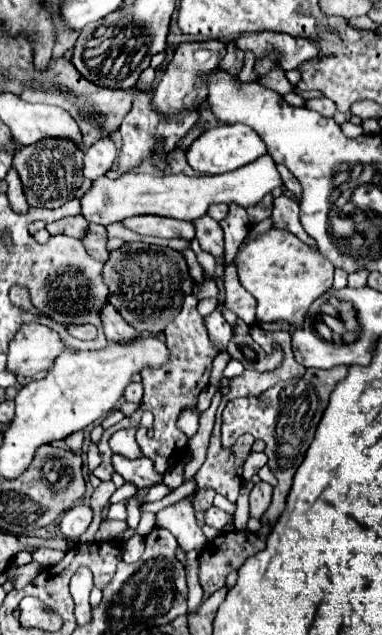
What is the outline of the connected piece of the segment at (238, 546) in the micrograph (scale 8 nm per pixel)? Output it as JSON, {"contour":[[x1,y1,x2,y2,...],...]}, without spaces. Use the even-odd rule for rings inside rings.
{"contour":[[261,528,257,534,249,530,233,530,207,542,199,554,199,582,203,586,203,596,225,586,229,572,241,568,249,556,263,550,267,534,269,528]]}

